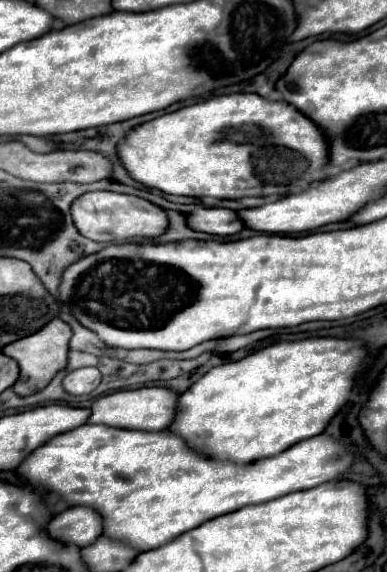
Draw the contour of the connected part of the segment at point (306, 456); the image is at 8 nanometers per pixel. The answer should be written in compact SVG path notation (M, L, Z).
M86 423L34 449L18 465L16 475L56 493L70 507L92 507L102 517L104 537L114 537L136 551L150 551L214 517L332 481L352 465L352 459L342 443L324 433L274 457L238 465L206 459L168 431L126 431Z

